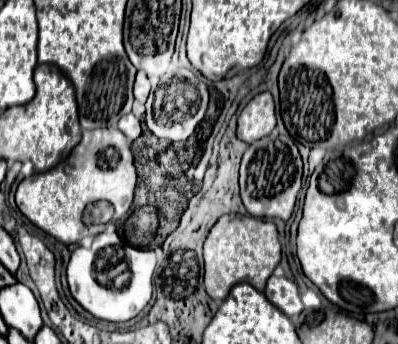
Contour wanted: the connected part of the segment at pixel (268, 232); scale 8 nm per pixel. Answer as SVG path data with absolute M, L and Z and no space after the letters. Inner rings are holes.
M227 214L221 216L203 246L203 260L205 260L205 290L213 300L225 300L231 288L239 282L249 282L259 292L265 290L265 282L275 270L281 260L281 244L279 234L273 222L259 220L253 216L239 216Z

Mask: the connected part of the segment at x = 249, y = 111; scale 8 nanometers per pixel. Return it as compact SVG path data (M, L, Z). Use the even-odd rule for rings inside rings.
M269 92L257 94L239 114L237 118L237 136L251 144L271 134L275 128L275 106L273 96Z

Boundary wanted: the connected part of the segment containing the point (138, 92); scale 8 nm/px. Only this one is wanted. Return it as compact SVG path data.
M137 72L137 80L135 80L135 100L141 102L141 104L145 104L145 100L147 100L149 94L151 94L151 84L149 84L145 72Z

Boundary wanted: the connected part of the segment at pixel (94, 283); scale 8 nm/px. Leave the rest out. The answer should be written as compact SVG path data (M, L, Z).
M113 232L99 234L91 248L77 246L67 264L67 284L71 296L95 318L107 322L127 322L135 318L151 300L153 270L157 258L149 248L135 248Z

